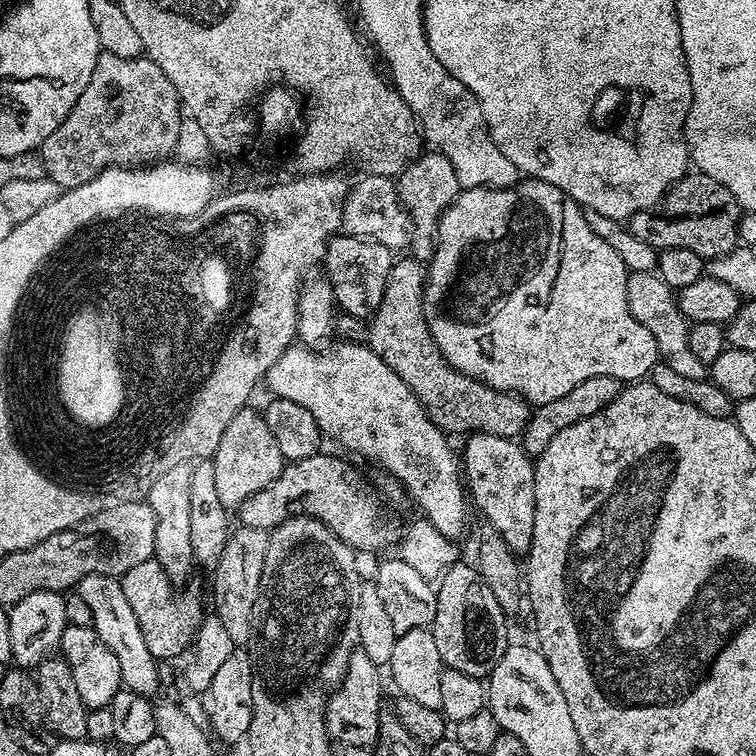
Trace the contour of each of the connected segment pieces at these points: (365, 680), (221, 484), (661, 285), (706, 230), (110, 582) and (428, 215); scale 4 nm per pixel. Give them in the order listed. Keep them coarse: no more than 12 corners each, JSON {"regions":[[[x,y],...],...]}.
{"regions":[[[360,650],[327,697],[333,741],[380,738],[380,668]],[[252,406],[210,457],[222,506],[270,487],[286,461]],[[629,271],[630,314],[654,334],[659,359],[705,379],[689,321],[655,271]],[[728,210],[635,212],[634,239],[689,248],[712,262],[737,247],[741,215]],[[88,576],[78,594],[118,658],[123,687],[155,697],[158,661],[115,576]],[[435,150],[395,181],[411,224],[411,255],[431,257],[436,227],[462,191]]]}

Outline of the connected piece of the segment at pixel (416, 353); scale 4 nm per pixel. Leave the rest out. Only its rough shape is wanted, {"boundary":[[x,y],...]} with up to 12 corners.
{"boundary":[[397,259],[366,343],[445,434],[516,438],[528,401],[456,372]]}

